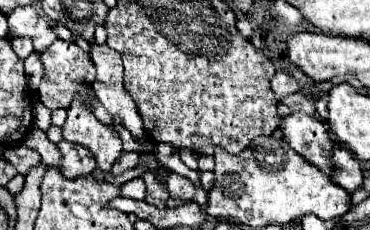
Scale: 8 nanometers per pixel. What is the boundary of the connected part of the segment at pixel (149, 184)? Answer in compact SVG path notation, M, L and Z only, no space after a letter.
M146 172L142 176L142 180L146 182L146 202L150 202L150 204L154 204L158 208L164 208L166 206L166 200L170 198L164 182L158 182L158 178L152 176L150 172Z

